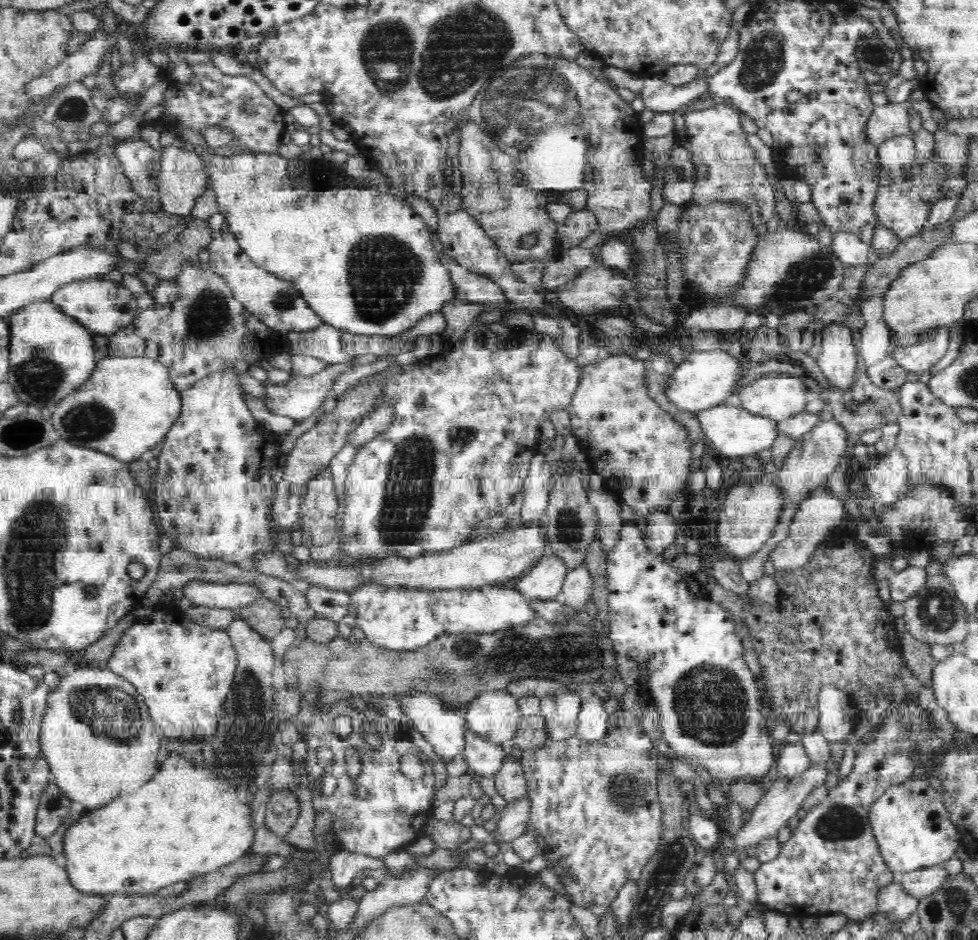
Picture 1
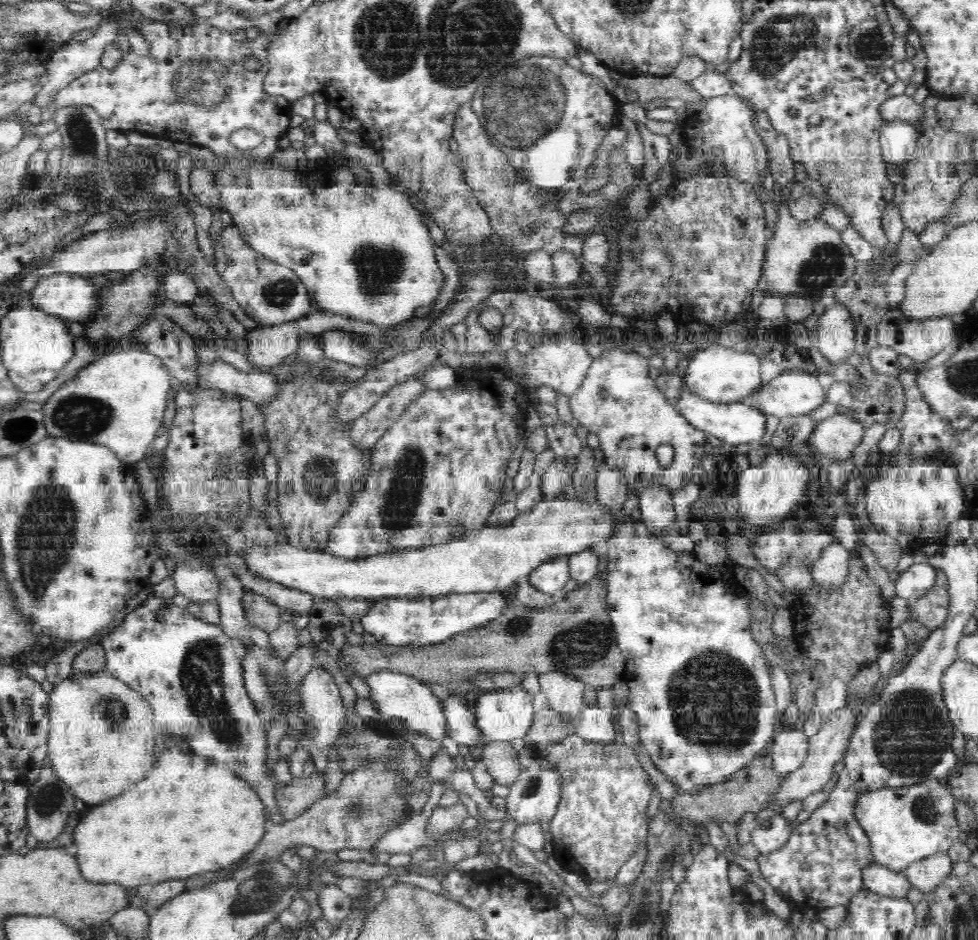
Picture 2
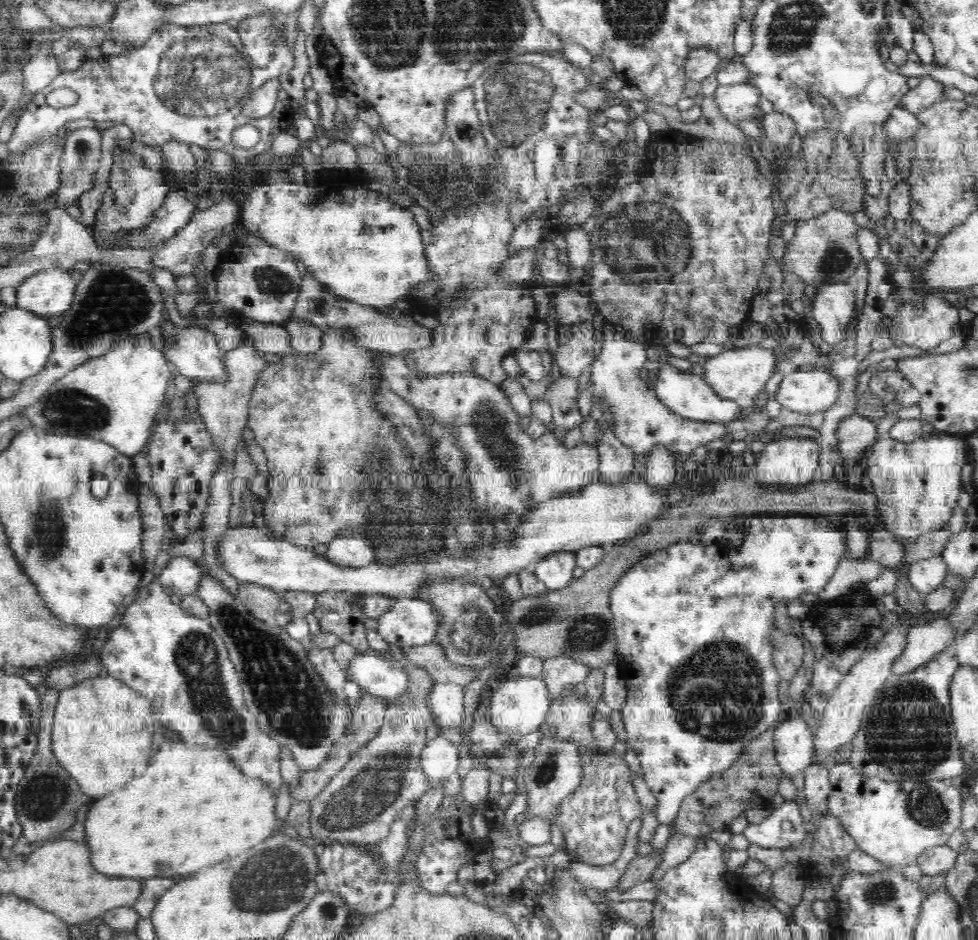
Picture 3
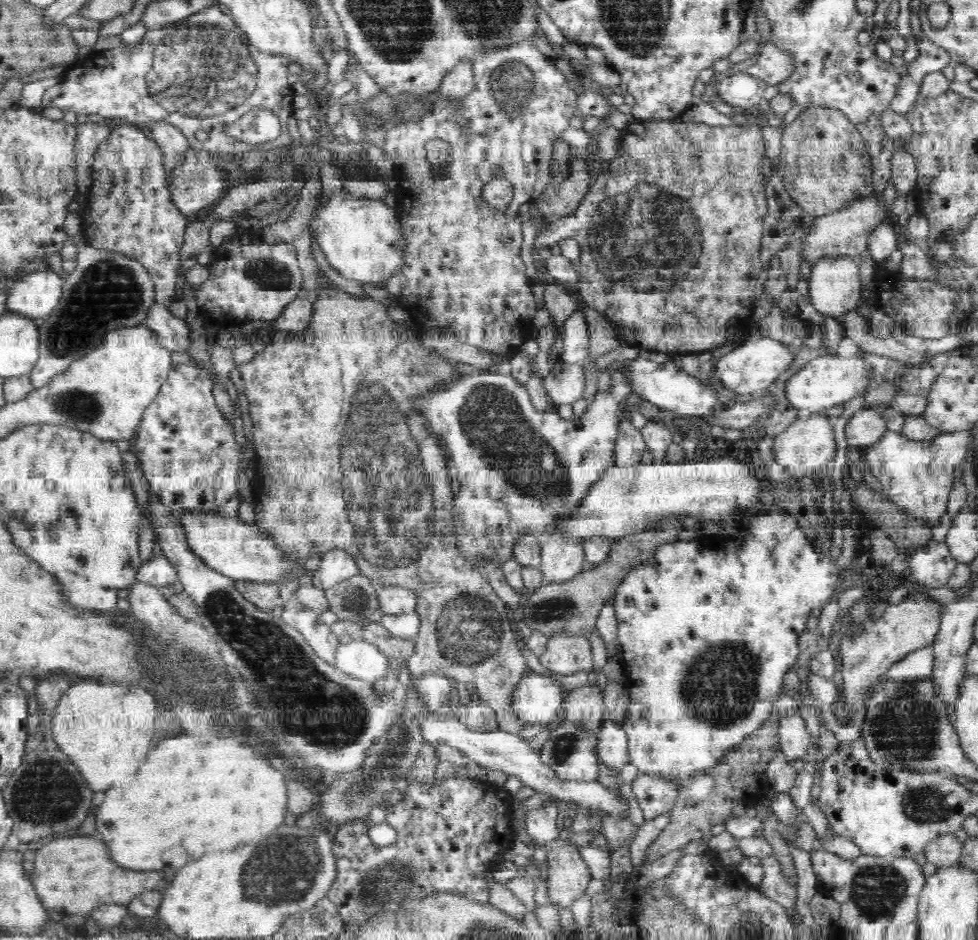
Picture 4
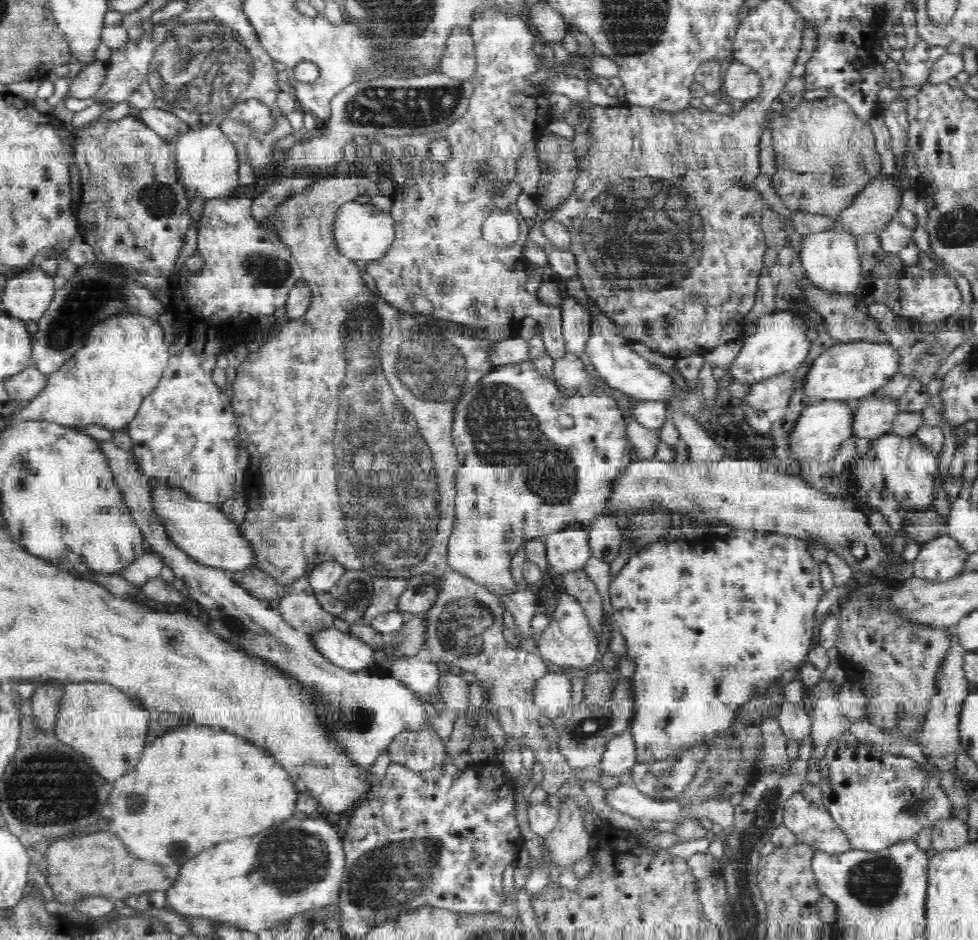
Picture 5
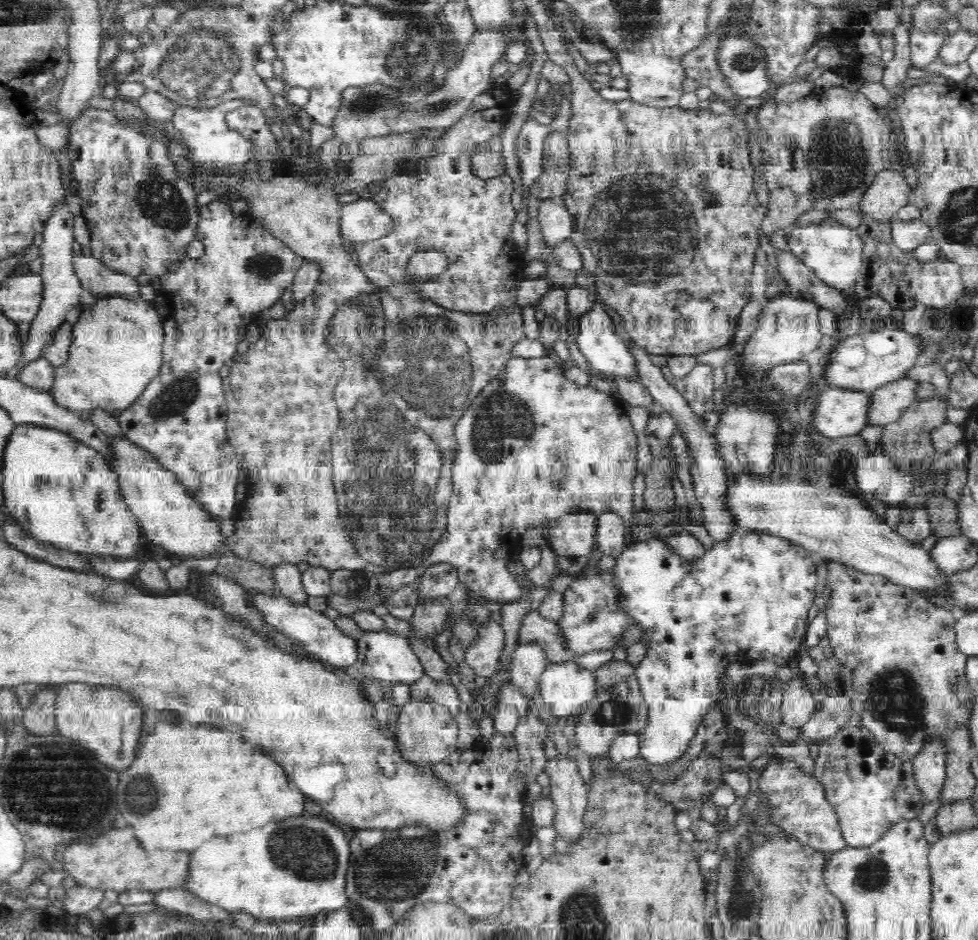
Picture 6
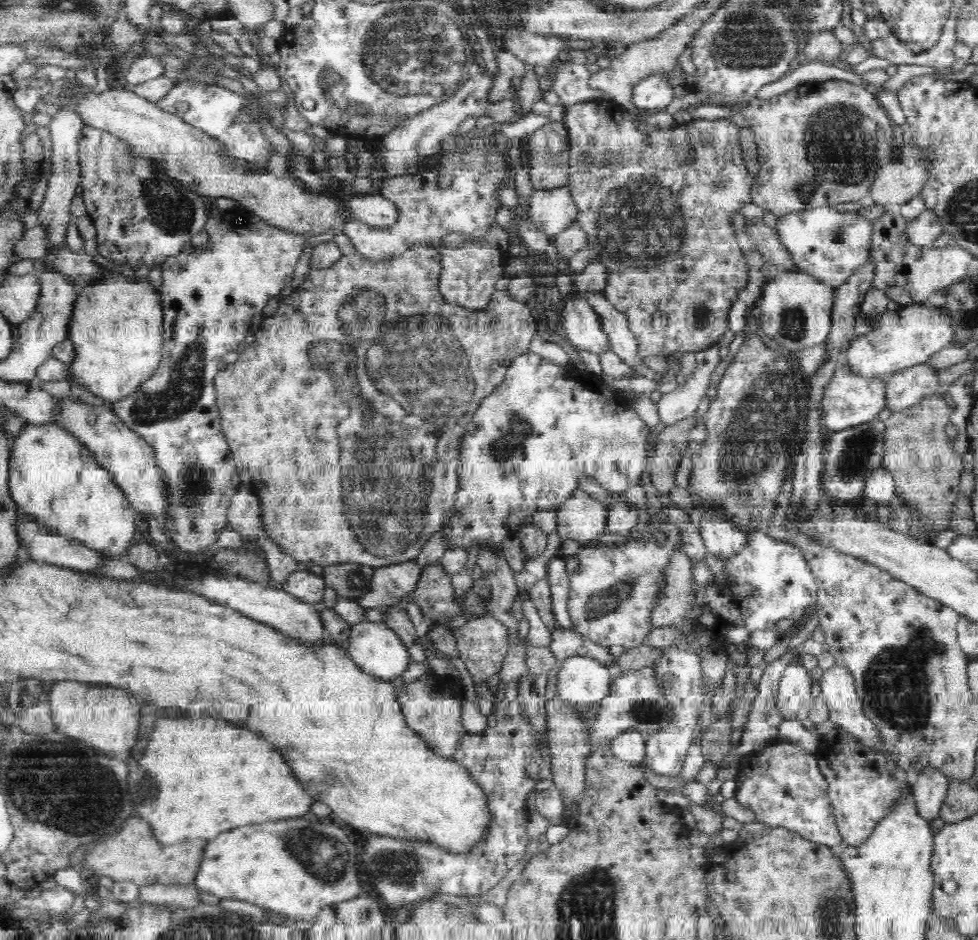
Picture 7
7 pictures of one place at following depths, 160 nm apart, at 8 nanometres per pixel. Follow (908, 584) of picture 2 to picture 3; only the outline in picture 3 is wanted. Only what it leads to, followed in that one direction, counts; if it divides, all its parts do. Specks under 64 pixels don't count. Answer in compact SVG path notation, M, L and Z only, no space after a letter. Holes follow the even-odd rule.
M942 555L914 561L909 570L912 587L923 596L936 591L948 574L948 563Z

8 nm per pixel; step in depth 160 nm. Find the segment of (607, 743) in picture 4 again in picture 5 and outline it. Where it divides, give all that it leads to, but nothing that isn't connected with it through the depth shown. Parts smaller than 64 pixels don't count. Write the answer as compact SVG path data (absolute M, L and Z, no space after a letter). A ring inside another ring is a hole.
M630 731L616 735L607 744L603 759L599 768L606 775L619 776L624 772L630 772L637 763L637 746L635 738Z

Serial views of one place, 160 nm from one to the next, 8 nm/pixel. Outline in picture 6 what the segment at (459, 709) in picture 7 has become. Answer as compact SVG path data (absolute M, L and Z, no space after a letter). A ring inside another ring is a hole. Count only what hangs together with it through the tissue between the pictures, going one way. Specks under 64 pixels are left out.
M410 696L410 700L401 706L397 712L397 737L402 747L418 764L442 762L451 752L457 750L459 740L457 737L459 728L450 710L444 704L426 699L418 700Z

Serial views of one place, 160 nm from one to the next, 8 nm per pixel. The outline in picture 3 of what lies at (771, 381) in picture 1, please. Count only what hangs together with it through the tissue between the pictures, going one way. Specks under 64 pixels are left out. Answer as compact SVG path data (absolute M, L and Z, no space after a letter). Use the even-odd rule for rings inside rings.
M802 366L800 370L787 370L775 398L790 410L816 414L836 404L841 386L842 382L827 372L827 368Z

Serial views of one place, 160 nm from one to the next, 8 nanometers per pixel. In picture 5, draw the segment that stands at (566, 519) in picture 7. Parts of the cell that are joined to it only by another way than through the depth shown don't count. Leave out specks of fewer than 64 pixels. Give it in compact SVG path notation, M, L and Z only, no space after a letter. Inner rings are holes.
M584 523L570 524L558 532L552 532L543 538L546 545L547 557L551 563L551 568L556 573L574 571L584 566L591 557L589 545L589 533L584 529Z

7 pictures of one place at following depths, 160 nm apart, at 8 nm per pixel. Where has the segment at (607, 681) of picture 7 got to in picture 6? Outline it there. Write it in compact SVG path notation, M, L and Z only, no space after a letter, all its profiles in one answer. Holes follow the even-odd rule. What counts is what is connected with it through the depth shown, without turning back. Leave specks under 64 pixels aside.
M568 660L549 664L542 673L538 688L554 716L571 719L597 698L598 684L596 672Z

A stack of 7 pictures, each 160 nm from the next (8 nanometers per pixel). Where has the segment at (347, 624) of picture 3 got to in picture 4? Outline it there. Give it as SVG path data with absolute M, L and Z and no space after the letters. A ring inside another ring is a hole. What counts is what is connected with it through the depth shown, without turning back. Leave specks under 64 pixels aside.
M360 572L323 591L340 621L364 620L370 610L379 606L378 590Z

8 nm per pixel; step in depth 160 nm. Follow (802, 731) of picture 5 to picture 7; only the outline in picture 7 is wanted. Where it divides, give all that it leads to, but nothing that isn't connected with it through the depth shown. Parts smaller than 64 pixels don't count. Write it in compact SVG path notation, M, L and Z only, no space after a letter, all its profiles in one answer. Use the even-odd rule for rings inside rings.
M798 657L784 668L774 698L776 708L784 719L802 721L809 714L813 705L810 695L812 680L809 670Z

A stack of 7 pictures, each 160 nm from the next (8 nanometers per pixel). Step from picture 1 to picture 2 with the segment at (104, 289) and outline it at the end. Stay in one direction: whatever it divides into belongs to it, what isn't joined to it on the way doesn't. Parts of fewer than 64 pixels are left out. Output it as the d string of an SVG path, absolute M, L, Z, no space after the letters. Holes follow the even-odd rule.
M50 272L40 276L27 291L27 304L40 312L74 322L87 320L95 308L94 285L81 275Z

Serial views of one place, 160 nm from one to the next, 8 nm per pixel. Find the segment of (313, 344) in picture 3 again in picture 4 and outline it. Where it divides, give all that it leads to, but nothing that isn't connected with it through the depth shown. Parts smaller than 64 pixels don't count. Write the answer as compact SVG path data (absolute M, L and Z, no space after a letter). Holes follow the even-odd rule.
M305 279L302 280L300 292L296 294L294 300L286 305L284 311L275 319L275 327L282 332L292 331L300 333L307 328L313 314L312 293L305 286Z

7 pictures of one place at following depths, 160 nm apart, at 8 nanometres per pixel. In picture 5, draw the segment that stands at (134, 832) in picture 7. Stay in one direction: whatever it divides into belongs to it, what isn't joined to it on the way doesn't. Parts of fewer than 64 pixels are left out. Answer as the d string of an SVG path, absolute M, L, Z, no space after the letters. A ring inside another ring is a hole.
M98 832L80 840L57 840L44 854L44 872L54 898L72 903L88 894L100 894L115 899L153 890L167 891L180 874L178 862L142 859L130 852L120 836L112 832Z

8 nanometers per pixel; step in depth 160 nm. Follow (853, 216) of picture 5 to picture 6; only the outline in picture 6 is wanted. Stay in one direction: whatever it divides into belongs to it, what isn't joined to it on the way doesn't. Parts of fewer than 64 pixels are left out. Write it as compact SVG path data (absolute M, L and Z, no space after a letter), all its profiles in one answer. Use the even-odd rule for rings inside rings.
M888 168L876 175L859 208L866 217L873 216L876 220L887 220L888 217L893 219L899 208L910 203L913 192L903 172Z

